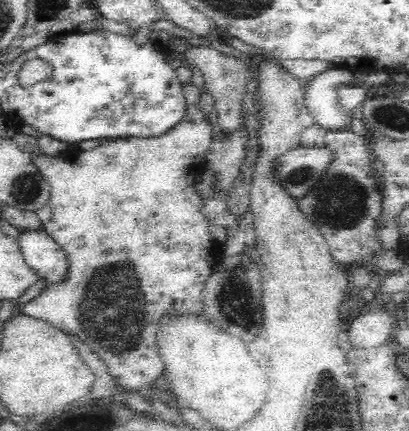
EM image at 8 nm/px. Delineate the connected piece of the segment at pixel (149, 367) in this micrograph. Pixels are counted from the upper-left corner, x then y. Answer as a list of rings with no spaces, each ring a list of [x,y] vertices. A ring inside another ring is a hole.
[[[183,84],[183,86],[184,86],[184,87],[183,87],[183,91],[184,91],[184,96],[185,96],[185,97],[186,97],[186,102],[187,102],[187,105],[188,105],[188,118],[187,118],[187,119],[186,119],[186,120],[184,120],[184,121],[182,121],[182,122],[180,122],[180,124],[179,124],[179,126],[178,126],[178,127],[174,127],[174,128],[172,128],[172,130],[171,130],[171,131],[168,131],[168,132],[167,132],[167,133],[166,133],[166,134],[163,134],[163,135],[162,135],[162,136],[157,136],[157,137],[154,137],[154,138],[142,138],[142,137],[138,137],[138,138],[127,138],[127,139],[113,139],[113,140],[109,140],[109,141],[104,141],[104,142],[102,142],[102,143],[101,143],[101,144],[100,144],[100,145],[99,145],[99,146],[96,146],[96,147],[95,147],[95,148],[92,148],[92,149],[91,149],[91,150],[86,150],[86,151],[82,151],[82,150],[78,150],[78,149],[76,149],[76,150],[72,150],[72,151],[71,151],[71,152],[70,152],[70,154],[69,154],[69,157],[67,157],[67,155],[63,155],[63,156],[59,156],[59,155],[56,155],[56,156],[50,156],[50,155],[46,155],[46,154],[42,154],[42,153],[40,153],[40,152],[39,152],[39,151],[38,151],[38,156],[37,156],[37,155],[36,155],[36,156],[34,156],[34,157],[31,157],[31,161],[32,161],[32,164],[33,164],[33,165],[34,165],[34,167],[36,167],[36,169],[38,169],[38,173],[40,173],[40,175],[42,175],[42,177],[44,177],[44,180],[46,180],[46,181],[48,181],[48,184],[49,184],[49,185],[50,185],[50,186],[51,186],[51,197],[50,197],[50,200],[49,200],[49,205],[50,205],[50,208],[51,208],[51,211],[52,211],[52,214],[53,214],[53,215],[52,215],[52,220],[50,220],[50,222],[47,222],[47,223],[45,223],[45,233],[46,233],[46,234],[48,234],[48,236],[50,236],[50,237],[52,237],[52,240],[54,240],[54,241],[56,241],[56,243],[58,243],[58,245],[60,245],[60,248],[61,248],[61,249],[62,249],[62,250],[63,250],[63,251],[64,251],[64,252],[65,252],[65,253],[66,253],[66,254],[67,254],[67,257],[68,257],[68,260],[69,260],[69,263],[70,263],[70,270],[69,270],[69,273],[68,273],[68,278],[67,278],[67,279],[66,279],[66,280],[65,280],[65,281],[64,281],[64,282],[63,282],[63,283],[62,283],[62,284],[61,284],[61,285],[60,285],[60,286],[59,286],[59,287],[56,287],[56,285],[50,285],[50,286],[49,286],[49,287],[48,287],[48,288],[47,288],[47,289],[46,289],[46,290],[44,290],[44,291],[43,291],[43,292],[42,292],[42,293],[41,293],[41,294],[40,294],[40,296],[38,296],[38,297],[37,297],[37,298],[34,298],[34,299],[33,299],[33,300],[32,300],[32,301],[30,301],[30,302],[28,302],[28,303],[26,303],[26,304],[24,304],[24,305],[23,305],[23,306],[22,306],[22,311],[21,311],[21,312],[20,312],[20,314],[24,314],[24,315],[27,315],[27,316],[30,316],[30,317],[31,317],[31,318],[34,318],[34,319],[36,319],[36,320],[44,320],[44,321],[45,321],[45,322],[48,322],[48,323],[49,323],[49,324],[52,324],[52,325],[53,325],[53,326],[54,326],[54,327],[55,327],[55,328],[56,328],[56,329],[60,329],[60,330],[61,330],[61,331],[64,331],[64,332],[66,332],[66,334],[67,334],[67,333],[68,333],[68,334],[69,334],[69,333],[72,333],[72,334],[74,334],[74,335],[78,335],[78,337],[80,337],[80,339],[81,339],[81,340],[82,340],[82,342],[83,342],[83,343],[84,343],[84,344],[86,344],[86,346],[89,346],[89,347],[90,347],[90,348],[92,348],[92,350],[93,350],[93,352],[94,352],[94,354],[96,354],[96,356],[99,356],[99,357],[100,357],[100,360],[102,360],[102,361],[103,361],[103,363],[105,363],[105,364],[106,364],[106,366],[107,366],[107,367],[108,367],[108,374],[109,374],[109,375],[110,375],[110,376],[112,376],[112,380],[114,380],[114,386],[116,386],[116,388],[124,388],[124,390],[126,390],[126,391],[130,391],[130,392],[134,392],[134,391],[137,391],[137,390],[138,390],[138,391],[141,391],[141,390],[142,390],[142,389],[144,389],[144,388],[146,388],[146,386],[148,386],[148,384],[150,384],[150,382],[152,382],[152,380],[154,380],[154,378],[156,378],[156,377],[158,377],[158,376],[159,376],[159,375],[160,375],[160,374],[161,374],[161,371],[162,371],[162,370],[163,370],[163,369],[164,369],[164,368],[165,368],[165,365],[164,365],[164,362],[163,362],[163,361],[162,361],[162,360],[161,360],[161,357],[159,357],[159,355],[158,355],[158,354],[159,354],[159,353],[158,353],[158,350],[159,350],[159,344],[158,344],[158,342],[157,342],[157,340],[158,340],[158,335],[159,335],[159,332],[160,332],[160,330],[158,330],[158,329],[159,329],[159,327],[160,327],[160,326],[162,326],[162,324],[164,324],[164,322],[167,322],[167,324],[168,324],[168,322],[174,322],[174,320],[180,320],[180,319],[188,319],[188,318],[189,318],[189,317],[190,317],[190,318],[192,318],[192,316],[194,316],[194,317],[195,317],[195,318],[205,318],[205,320],[207,320],[207,322],[211,322],[211,321],[208,321],[208,317],[206,317],[206,312],[205,312],[205,311],[204,311],[204,308],[203,308],[203,290],[204,290],[204,284],[206,284],[206,283],[207,283],[207,280],[208,280],[208,276],[212,276],[212,272],[215,272],[215,271],[216,271],[216,270],[212,270],[212,268],[216,268],[216,267],[217,267],[217,264],[218,264],[218,261],[217,261],[217,260],[216,260],[216,259],[215,259],[215,258],[214,258],[214,256],[213,256],[213,255],[212,255],[212,248],[214,248],[214,240],[212,240],[212,239],[210,239],[210,236],[209,236],[209,233],[208,233],[208,223],[206,223],[206,221],[204,221],[204,219],[202,219],[202,215],[200,215],[200,211],[198,211],[198,204],[200,204],[200,200],[201,200],[201,199],[202,199],[202,198],[200,198],[200,195],[198,195],[198,194],[196,194],[196,191],[195,191],[195,189],[194,189],[194,188],[193,188],[193,186],[194,186],[194,185],[195,185],[195,181],[196,181],[196,179],[195,179],[195,178],[196,178],[196,175],[197,175],[197,174],[199,174],[199,173],[200,173],[200,172],[203,172],[203,171],[205,171],[205,170],[204,170],[204,169],[203,169],[203,165],[204,165],[204,160],[203,160],[203,159],[204,159],[204,156],[205,156],[205,152],[206,152],[206,151],[207,151],[207,150],[208,150],[208,148],[210,148],[210,145],[211,145],[211,142],[212,142],[212,139],[213,139],[213,138],[212,138],[212,121],[213,121],[213,120],[214,120],[214,118],[208,118],[208,116],[206,116],[206,114],[204,114],[204,112],[202,112],[202,109],[200,109],[200,107],[199,107],[199,105],[198,105],[198,102],[199,102],[199,100],[200,100],[200,95],[201,95],[201,94],[202,94],[202,93],[203,93],[203,92],[204,92],[204,91],[203,91],[203,90],[201,90],[201,89],[199,89],[199,88],[198,88],[198,87],[195,87],[195,86],[192,86],[192,85],[184,85],[184,84]],[[126,154],[140,154],[140,160],[120,160],[120,156],[126,156]]]

